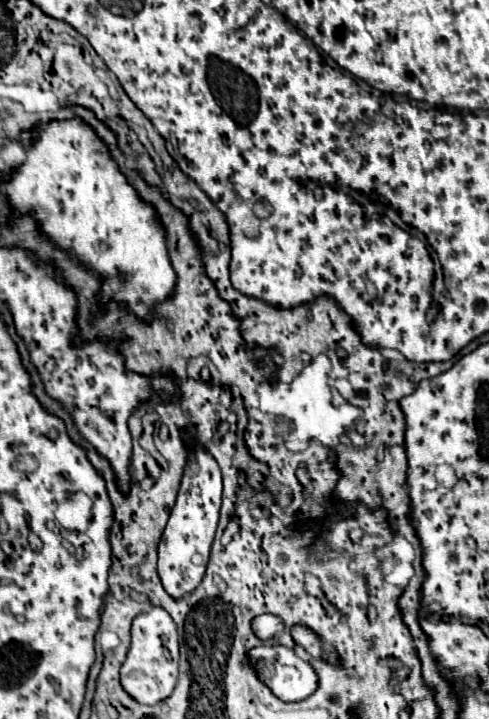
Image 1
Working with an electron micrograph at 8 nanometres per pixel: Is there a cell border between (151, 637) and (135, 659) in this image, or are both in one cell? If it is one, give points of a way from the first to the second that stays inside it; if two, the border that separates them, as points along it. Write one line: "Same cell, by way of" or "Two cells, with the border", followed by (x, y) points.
Same cell, by way of (150, 652)

